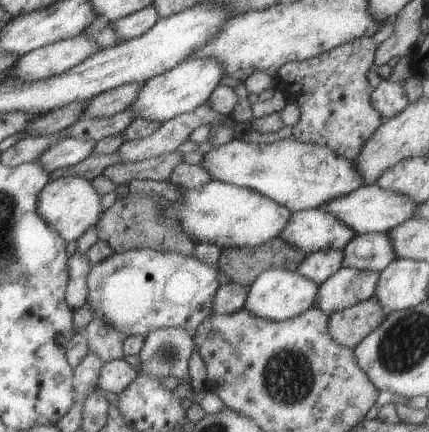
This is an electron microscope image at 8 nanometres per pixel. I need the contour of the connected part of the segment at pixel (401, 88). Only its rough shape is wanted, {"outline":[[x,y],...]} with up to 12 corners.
{"outline":[[377,80],[372,106],[394,118],[409,105],[408,84]]}

